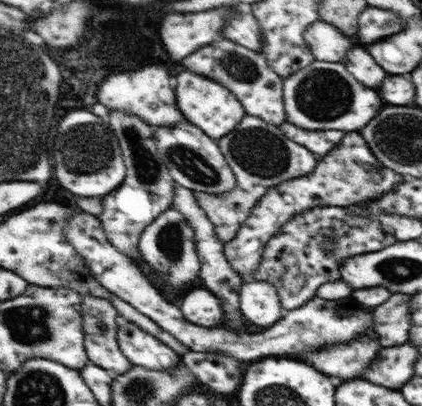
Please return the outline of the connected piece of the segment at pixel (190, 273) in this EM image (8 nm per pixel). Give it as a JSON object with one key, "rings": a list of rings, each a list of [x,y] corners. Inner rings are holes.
{"rings":[[[175,208],[159,214],[139,236],[141,259],[155,270],[159,279],[175,289],[194,287],[200,279],[200,260],[195,245],[195,232],[187,218]]]}

